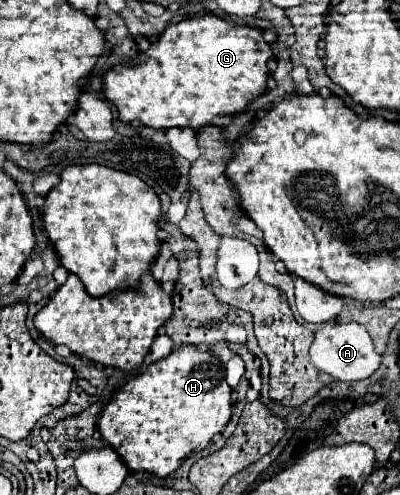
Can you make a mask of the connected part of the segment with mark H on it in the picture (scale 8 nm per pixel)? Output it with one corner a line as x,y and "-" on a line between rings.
181,346
129,380
105,406
97,428
131,472
149,472
165,478
189,454
207,448
211,438
227,426
231,420
231,392
225,382
223,362
211,352

